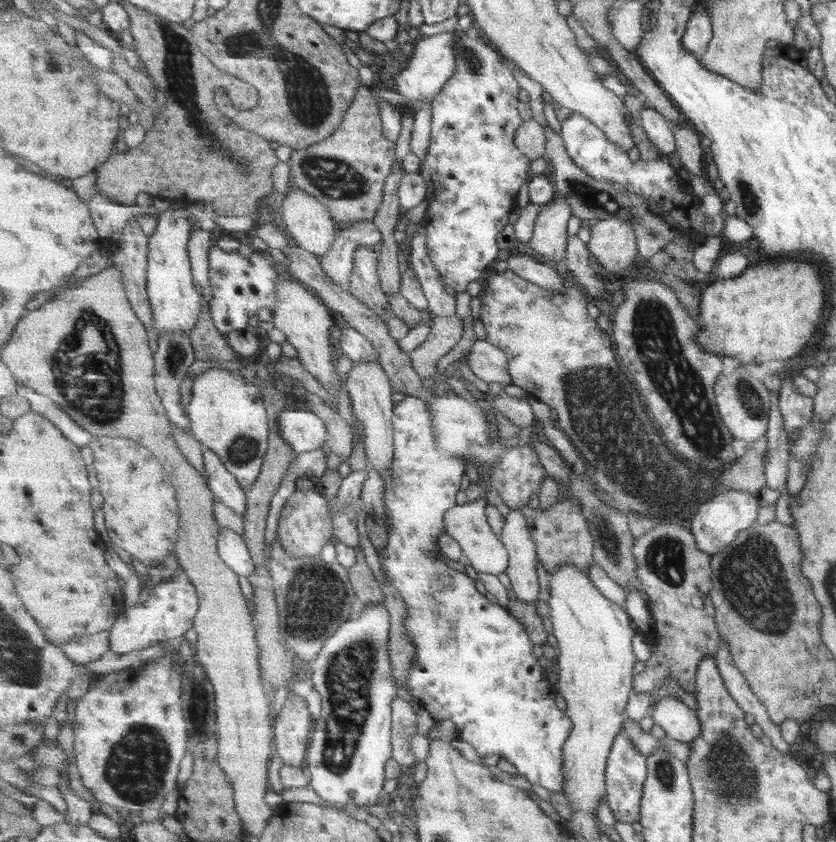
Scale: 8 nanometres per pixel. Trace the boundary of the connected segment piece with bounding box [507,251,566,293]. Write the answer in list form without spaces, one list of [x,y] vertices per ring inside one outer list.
[[[512,251],[507,262],[510,269],[516,271],[522,278],[535,282],[538,286],[565,293],[566,278],[560,276],[556,267],[546,265],[528,254],[518,254]]]

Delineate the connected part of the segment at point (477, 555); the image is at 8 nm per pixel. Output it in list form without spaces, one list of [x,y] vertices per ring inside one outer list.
[[[486,498],[455,506],[447,512],[447,534],[451,535],[463,549],[464,560],[470,563],[476,572],[486,574],[508,573],[511,566],[511,555],[505,546],[503,538],[494,532],[490,524]]]

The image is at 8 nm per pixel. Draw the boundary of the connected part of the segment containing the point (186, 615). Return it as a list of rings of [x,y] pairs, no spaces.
[[[184,569],[166,582],[149,588],[149,600],[138,606],[130,606],[123,610],[119,622],[111,631],[111,650],[118,654],[128,654],[134,650],[144,650],[154,646],[156,642],[174,640],[184,636],[188,630],[195,629],[200,612],[200,597],[196,584]]]

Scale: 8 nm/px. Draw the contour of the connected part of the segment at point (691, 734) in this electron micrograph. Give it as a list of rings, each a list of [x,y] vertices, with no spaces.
[[[664,697],[651,709],[651,716],[680,742],[692,743],[700,736],[699,712],[678,697]]]

